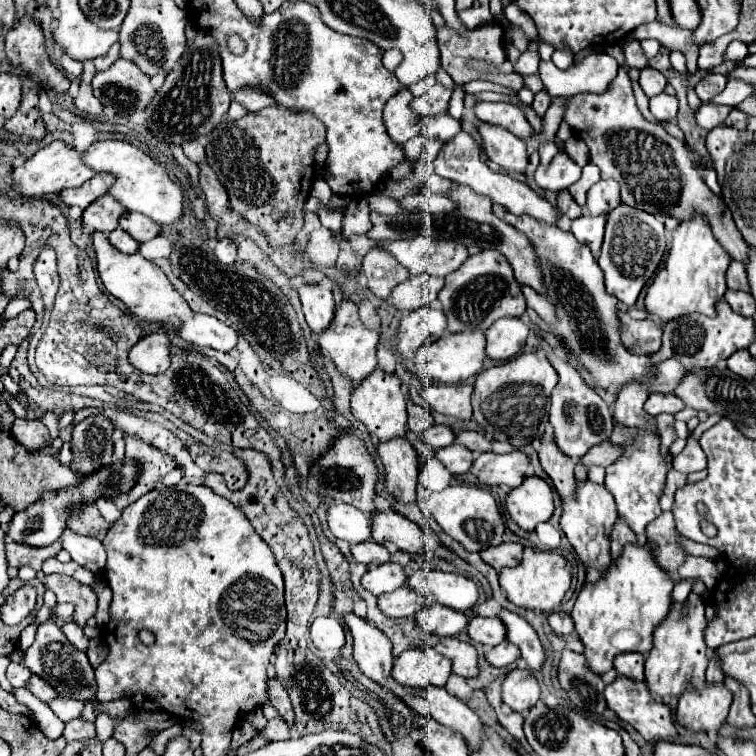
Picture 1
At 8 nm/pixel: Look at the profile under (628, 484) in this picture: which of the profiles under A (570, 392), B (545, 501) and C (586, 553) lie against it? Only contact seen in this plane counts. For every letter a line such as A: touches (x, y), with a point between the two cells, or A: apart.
A: touches (611, 433)
B: apart
C: touches (613, 499)

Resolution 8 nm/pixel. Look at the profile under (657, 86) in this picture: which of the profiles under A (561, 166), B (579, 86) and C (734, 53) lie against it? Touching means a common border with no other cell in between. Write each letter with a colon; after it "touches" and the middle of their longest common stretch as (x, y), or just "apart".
A: apart
B: apart
C: apart

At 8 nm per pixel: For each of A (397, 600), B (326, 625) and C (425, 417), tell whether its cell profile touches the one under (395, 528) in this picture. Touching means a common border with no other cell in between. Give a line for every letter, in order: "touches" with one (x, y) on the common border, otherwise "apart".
A: apart
B: apart
C: apart

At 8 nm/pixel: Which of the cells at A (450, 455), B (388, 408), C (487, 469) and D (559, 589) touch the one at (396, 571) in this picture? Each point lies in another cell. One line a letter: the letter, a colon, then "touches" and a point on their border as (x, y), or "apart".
A: apart
B: apart
C: apart
D: apart

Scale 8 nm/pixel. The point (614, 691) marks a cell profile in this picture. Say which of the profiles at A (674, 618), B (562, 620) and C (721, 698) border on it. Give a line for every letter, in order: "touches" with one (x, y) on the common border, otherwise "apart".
A: touches (650, 693)
B: apart
C: touches (674, 721)

